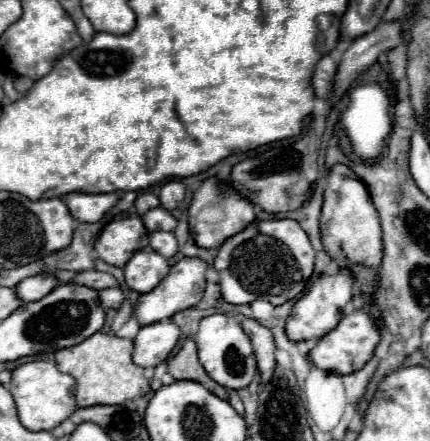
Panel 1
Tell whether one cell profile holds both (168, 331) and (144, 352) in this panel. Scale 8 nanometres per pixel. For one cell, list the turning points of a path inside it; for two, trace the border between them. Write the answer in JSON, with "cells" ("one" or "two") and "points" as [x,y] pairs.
{"cells":"one","points":[[154,348]]}

